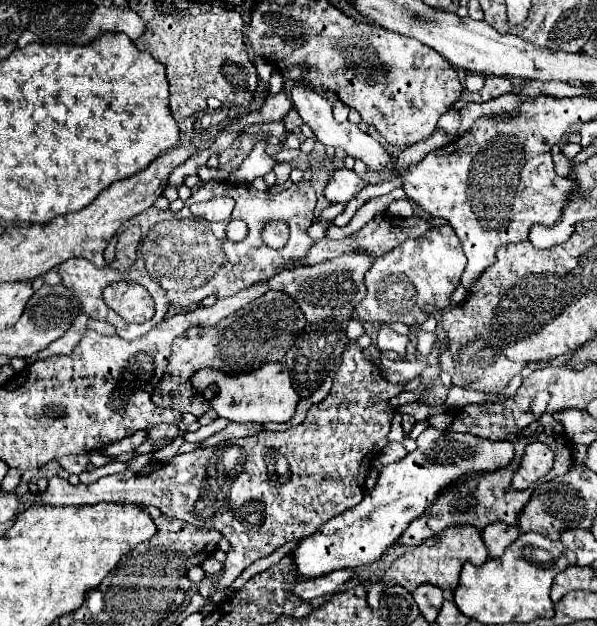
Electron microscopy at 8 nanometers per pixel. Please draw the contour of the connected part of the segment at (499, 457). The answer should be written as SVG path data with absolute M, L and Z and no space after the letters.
M427 428L419 434L415 452L381 470L375 486L365 492L361 504L335 516L313 536L301 540L301 544L291 552L299 568L299 576L317 578L337 568L359 568L373 564L393 544L397 544L409 522L421 518L425 508L433 504L433 500L445 492L447 486L469 474L489 474L507 468L513 456L513 442L507 440L489 440L473 434Z

